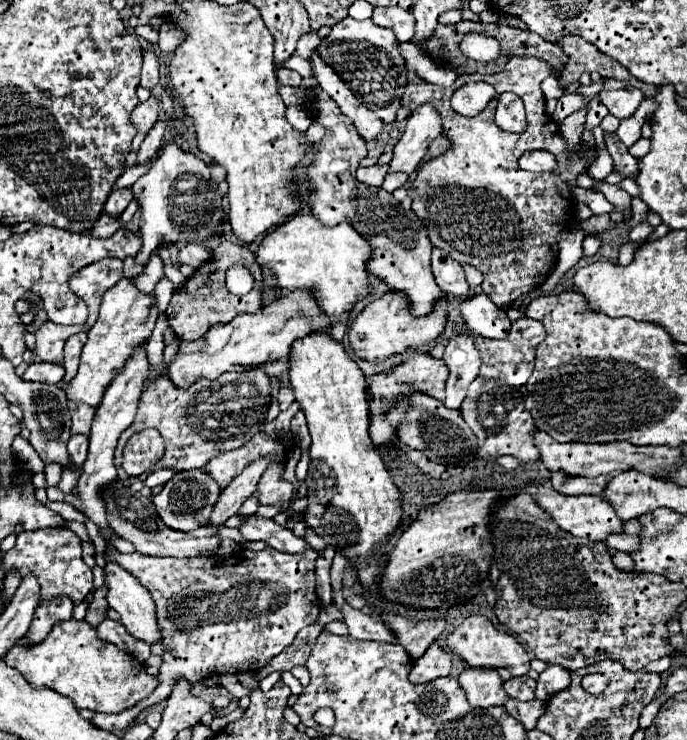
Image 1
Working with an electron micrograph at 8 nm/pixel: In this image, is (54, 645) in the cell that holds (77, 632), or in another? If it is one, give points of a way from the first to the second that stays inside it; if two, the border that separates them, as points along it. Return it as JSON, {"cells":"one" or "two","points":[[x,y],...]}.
{"cells":"one","points":[[70,639]]}

